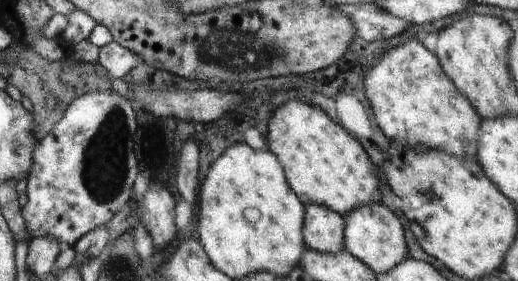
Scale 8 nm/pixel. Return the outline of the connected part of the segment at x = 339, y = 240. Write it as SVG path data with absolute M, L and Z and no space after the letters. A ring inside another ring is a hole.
M305 205L303 236L309 249L322 253L343 251L344 218L323 205Z

